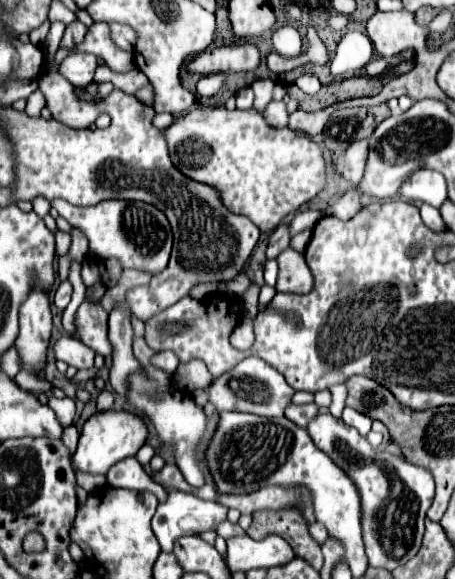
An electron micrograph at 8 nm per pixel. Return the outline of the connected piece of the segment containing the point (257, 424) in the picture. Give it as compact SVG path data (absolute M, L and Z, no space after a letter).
M220 413L218 431L208 449L208 465L212 477L218 485L220 493L250 493L258 487L278 483L284 487L306 485L314 495L314 511L316 519L324 525L330 525L332 531L340 531L340 539L352 539L352 543L360 543L360 551L364 549L362 541L362 501L356 483L340 469L324 451L320 451L308 431L298 427L286 417L260 417L252 413Z

